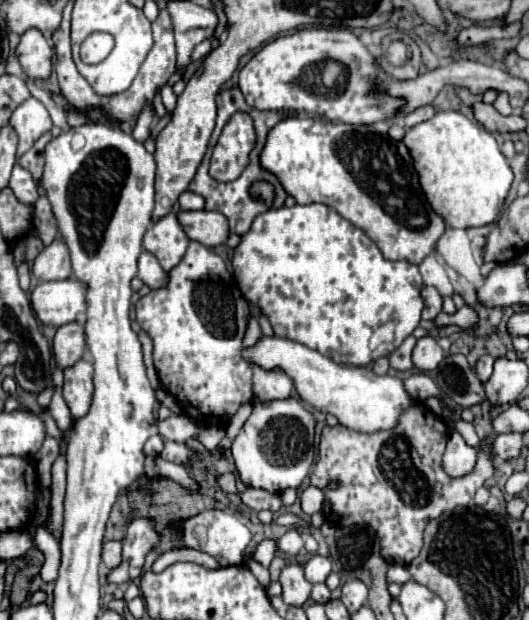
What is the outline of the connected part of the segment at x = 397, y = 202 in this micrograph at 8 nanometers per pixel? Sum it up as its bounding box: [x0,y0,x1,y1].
[260,115,446,263]

